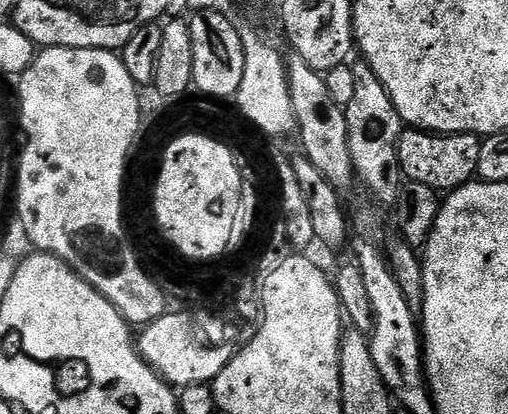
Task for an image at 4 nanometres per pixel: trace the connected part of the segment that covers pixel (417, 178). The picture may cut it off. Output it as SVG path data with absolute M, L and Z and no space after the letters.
M407 127L398 139L398 166L409 183L423 184L439 194L449 194L477 177L481 145L482 140L471 132L443 134Z

